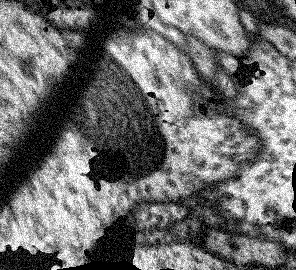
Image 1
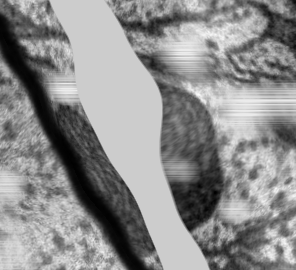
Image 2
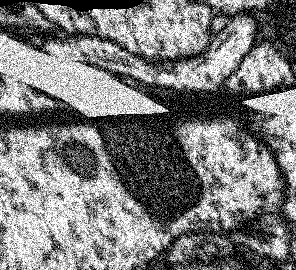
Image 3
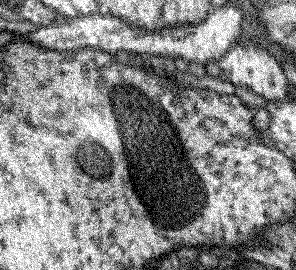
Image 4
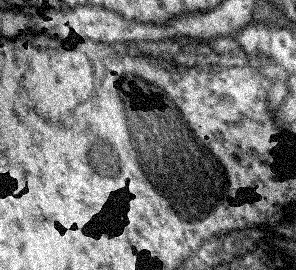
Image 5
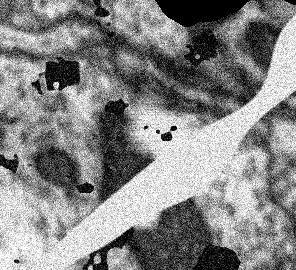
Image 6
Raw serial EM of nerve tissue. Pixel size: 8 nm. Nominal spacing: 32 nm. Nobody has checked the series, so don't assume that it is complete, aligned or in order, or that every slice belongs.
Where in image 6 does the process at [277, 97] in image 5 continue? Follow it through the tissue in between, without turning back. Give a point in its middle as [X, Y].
[280, 164]

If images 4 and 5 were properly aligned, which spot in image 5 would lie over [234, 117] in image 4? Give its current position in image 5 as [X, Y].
[244, 93]

